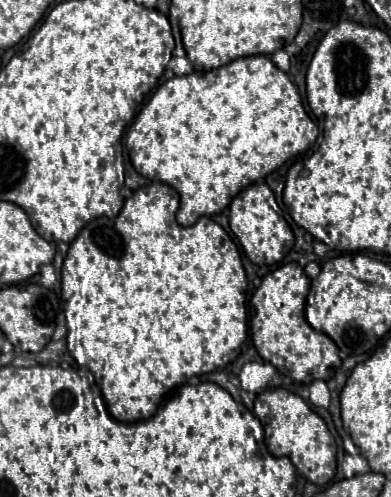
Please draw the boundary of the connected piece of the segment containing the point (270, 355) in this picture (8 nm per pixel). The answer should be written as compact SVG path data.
M288 262L266 274L260 288L250 298L250 328L258 354L268 360L280 374L306 384L314 380L328 380L342 364L336 344L306 322L304 308L308 290L310 278L302 266L298 262Z

